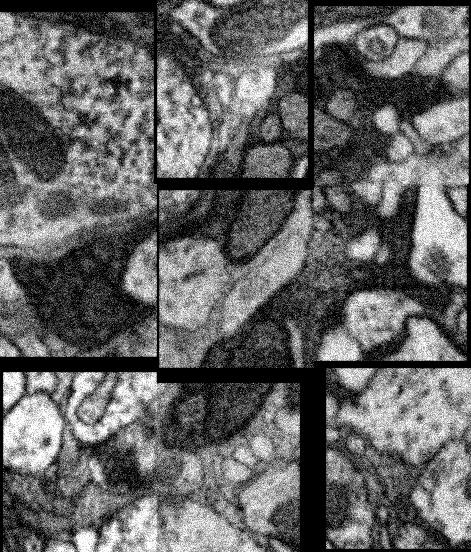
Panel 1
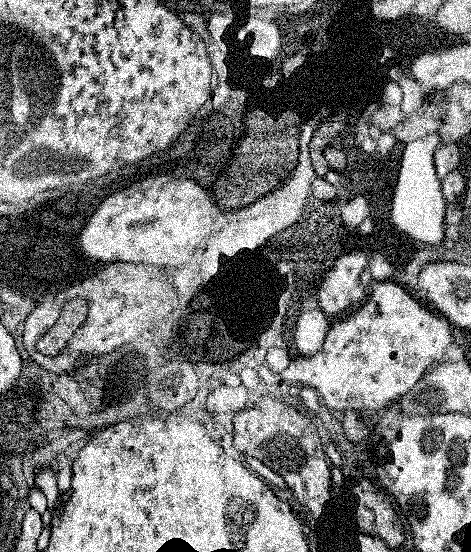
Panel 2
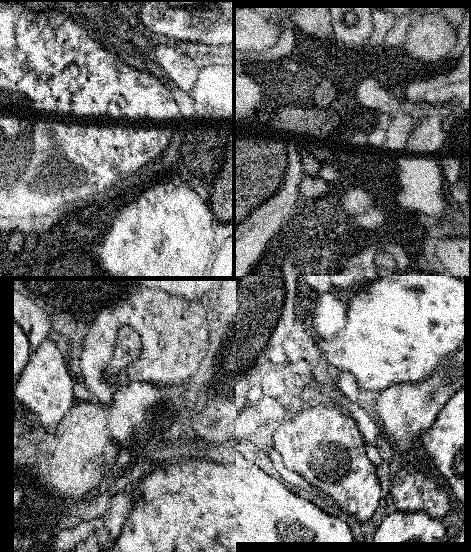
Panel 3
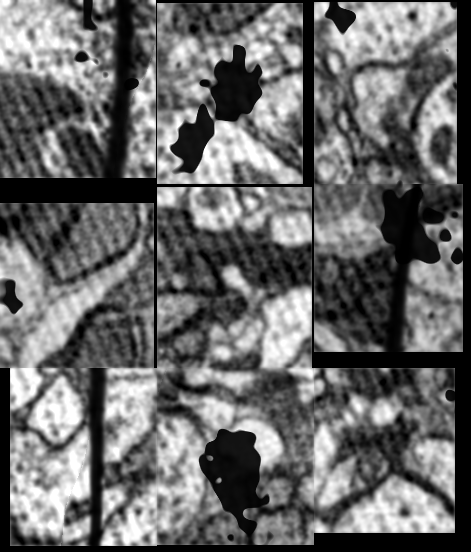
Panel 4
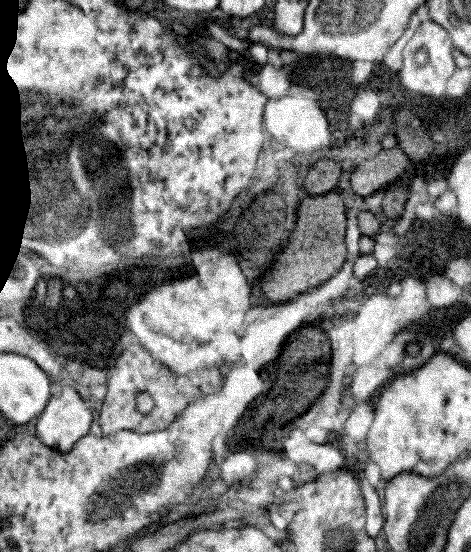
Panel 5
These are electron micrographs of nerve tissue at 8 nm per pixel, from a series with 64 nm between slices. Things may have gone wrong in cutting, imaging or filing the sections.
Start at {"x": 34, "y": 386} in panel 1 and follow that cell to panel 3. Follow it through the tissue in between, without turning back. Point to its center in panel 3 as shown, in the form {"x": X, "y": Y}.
{"x": 37, "y": 324}

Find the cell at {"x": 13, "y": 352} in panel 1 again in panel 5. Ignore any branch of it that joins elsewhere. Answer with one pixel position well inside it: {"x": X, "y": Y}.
{"x": 22, "y": 389}

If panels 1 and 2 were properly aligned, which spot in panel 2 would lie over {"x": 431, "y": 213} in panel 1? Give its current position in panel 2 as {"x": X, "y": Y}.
{"x": 413, "y": 177}

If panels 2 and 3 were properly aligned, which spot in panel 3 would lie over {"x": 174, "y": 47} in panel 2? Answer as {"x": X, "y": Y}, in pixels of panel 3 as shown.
{"x": 136, "y": 101}

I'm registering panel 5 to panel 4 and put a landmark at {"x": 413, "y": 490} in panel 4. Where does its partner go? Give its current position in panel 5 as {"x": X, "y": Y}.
{"x": 457, "y": 375}

